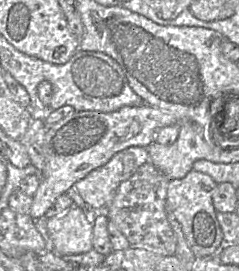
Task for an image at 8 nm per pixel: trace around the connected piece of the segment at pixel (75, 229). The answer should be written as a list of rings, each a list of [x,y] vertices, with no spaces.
[[[73,206],[63,214],[49,218],[47,230],[54,250],[61,255],[81,254],[93,249],[93,221],[90,218],[90,209]]]

